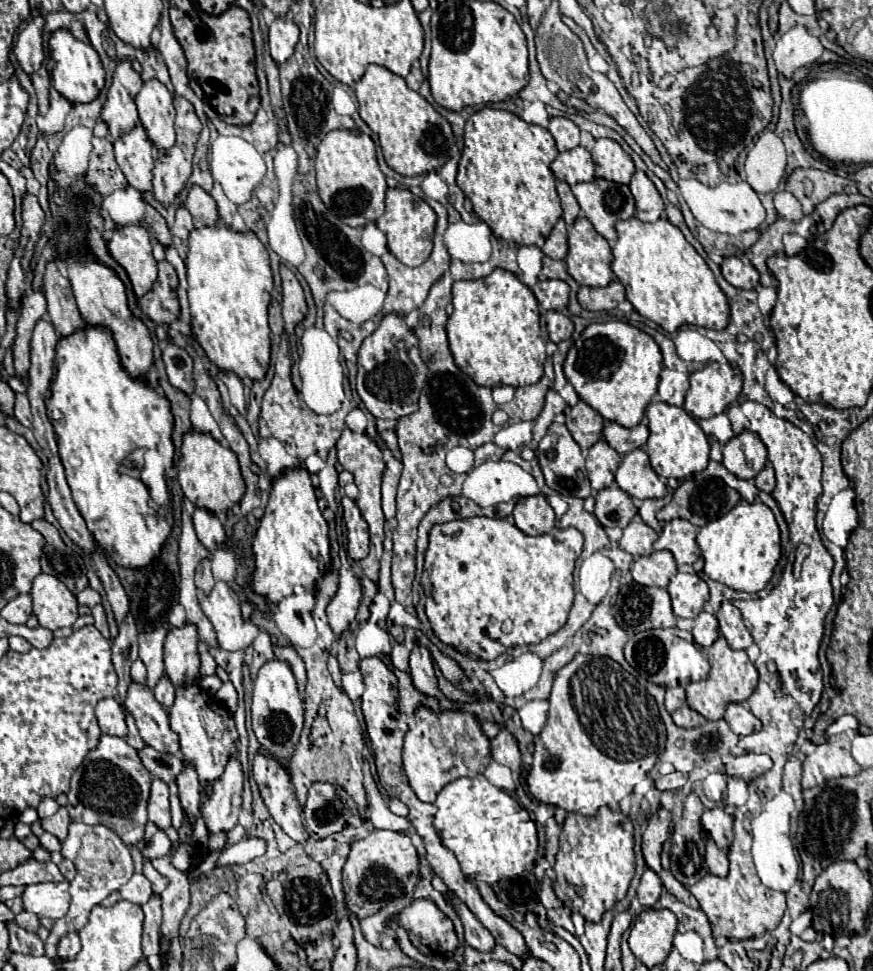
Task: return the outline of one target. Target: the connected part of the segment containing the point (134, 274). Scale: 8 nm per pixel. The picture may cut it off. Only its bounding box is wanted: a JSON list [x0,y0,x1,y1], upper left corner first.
[108,225,156,297]

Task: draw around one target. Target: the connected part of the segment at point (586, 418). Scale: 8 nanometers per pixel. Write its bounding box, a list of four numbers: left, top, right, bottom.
[566,401,604,451]

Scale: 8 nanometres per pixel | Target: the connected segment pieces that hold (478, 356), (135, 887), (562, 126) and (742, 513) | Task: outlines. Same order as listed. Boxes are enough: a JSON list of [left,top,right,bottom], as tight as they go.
[[446,269,548,389],[120,875,152,905],[548,117,580,153],[696,501,780,591]]

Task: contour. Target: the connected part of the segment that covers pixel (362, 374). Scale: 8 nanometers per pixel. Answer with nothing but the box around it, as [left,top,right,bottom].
[356,313,426,419]

